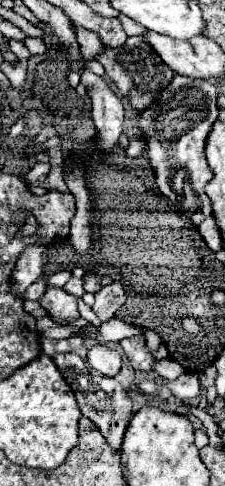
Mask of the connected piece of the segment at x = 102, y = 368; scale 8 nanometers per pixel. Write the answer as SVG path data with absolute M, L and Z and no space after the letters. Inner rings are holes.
M93 345L89 349L87 361L97 373L101 373L105 377L115 377L123 365L121 353L109 345Z

